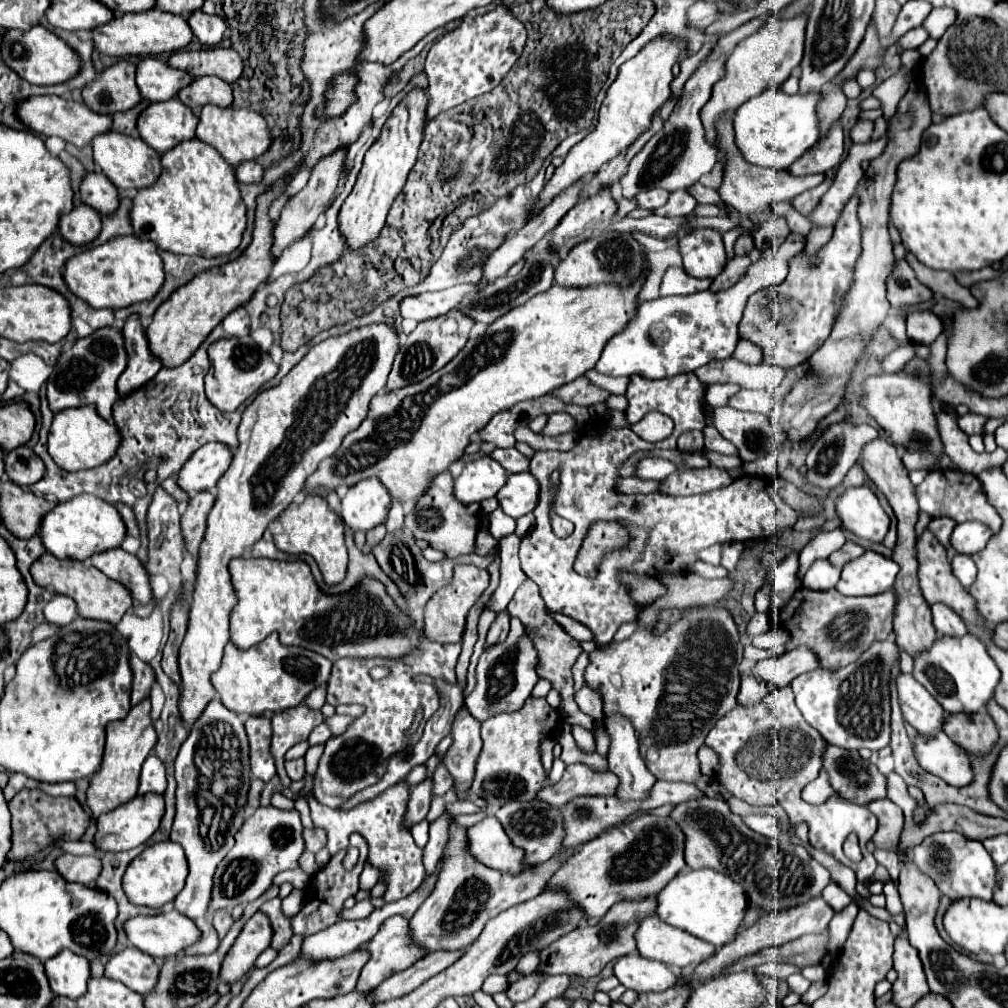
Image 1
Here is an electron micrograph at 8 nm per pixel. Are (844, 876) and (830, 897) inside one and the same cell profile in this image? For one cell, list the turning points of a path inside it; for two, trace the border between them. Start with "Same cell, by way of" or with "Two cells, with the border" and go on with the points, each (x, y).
Two cells, with the border (831, 882), (837, 883), (855, 900)

